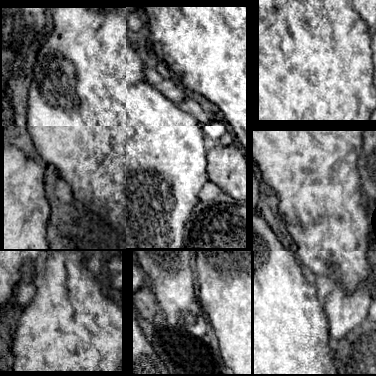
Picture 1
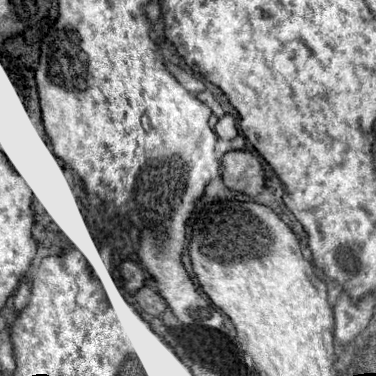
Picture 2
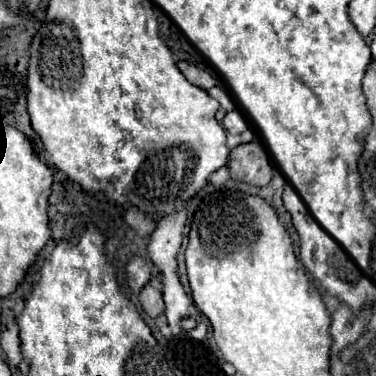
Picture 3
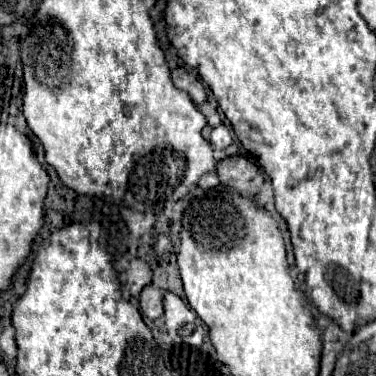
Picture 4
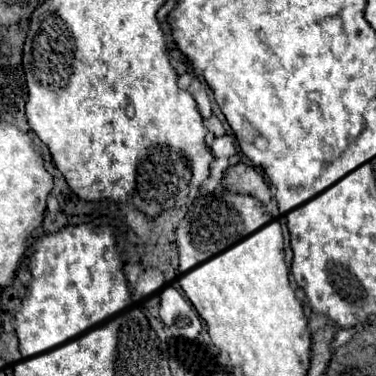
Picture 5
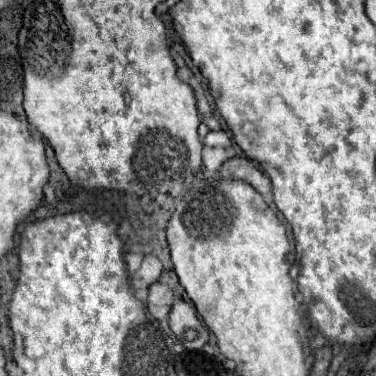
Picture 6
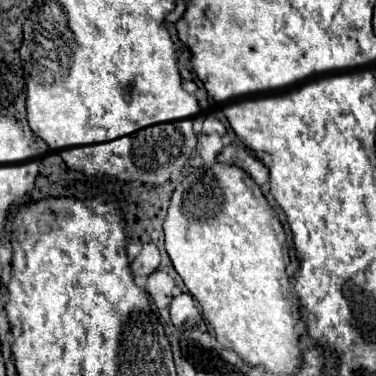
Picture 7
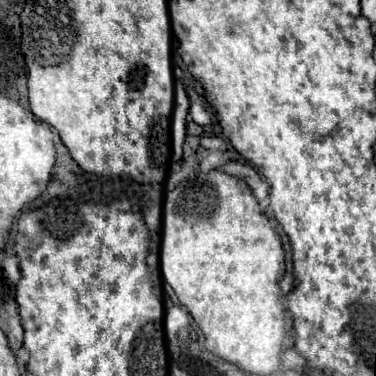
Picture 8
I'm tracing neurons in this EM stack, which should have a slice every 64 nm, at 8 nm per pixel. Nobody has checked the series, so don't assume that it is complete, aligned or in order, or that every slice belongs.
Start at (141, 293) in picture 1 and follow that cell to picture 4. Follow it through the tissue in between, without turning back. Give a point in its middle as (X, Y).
(152, 300)

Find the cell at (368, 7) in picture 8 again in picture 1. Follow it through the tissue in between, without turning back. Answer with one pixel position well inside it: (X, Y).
(366, 0)

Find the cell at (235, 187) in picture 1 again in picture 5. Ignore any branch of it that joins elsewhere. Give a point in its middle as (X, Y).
(240, 178)

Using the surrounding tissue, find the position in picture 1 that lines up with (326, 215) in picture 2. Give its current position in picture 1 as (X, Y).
(313, 229)

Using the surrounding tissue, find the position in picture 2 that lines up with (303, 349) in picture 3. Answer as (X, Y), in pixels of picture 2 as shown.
(309, 348)

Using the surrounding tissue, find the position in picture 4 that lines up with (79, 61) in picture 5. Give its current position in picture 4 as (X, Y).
(76, 56)

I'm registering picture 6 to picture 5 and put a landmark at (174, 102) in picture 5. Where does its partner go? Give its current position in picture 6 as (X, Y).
(171, 95)

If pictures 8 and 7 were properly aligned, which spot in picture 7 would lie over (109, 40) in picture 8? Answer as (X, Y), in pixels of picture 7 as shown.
(104, 51)

